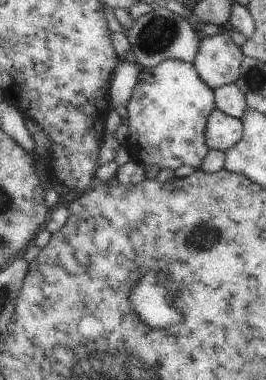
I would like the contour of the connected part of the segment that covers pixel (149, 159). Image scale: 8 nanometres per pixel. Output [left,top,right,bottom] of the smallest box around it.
[124,58,216,170]

